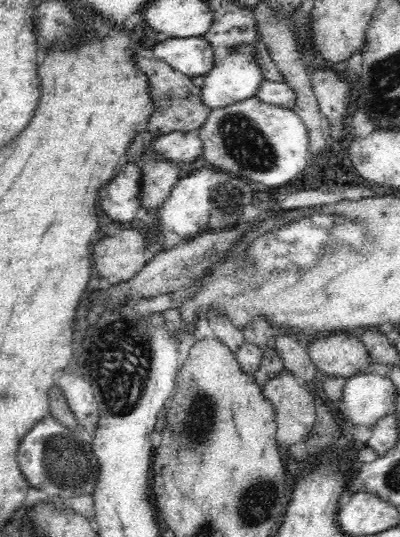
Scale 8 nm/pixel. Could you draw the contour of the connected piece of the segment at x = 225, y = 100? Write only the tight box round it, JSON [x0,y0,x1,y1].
[201,43,265,110]

